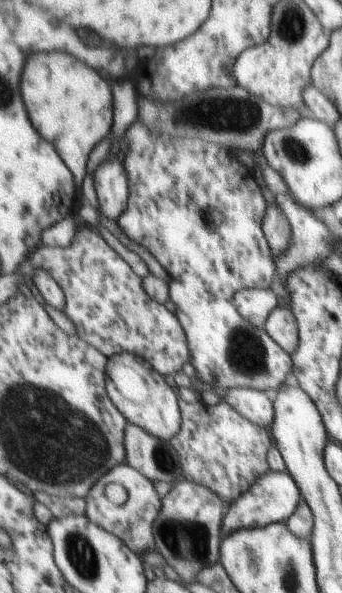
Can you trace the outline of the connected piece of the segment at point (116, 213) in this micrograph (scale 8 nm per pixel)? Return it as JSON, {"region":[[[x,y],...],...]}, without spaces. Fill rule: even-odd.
{"region":[[[119,159],[105,163],[97,171],[95,181],[101,199],[101,213],[118,221],[129,207],[129,175],[125,165]]]}

